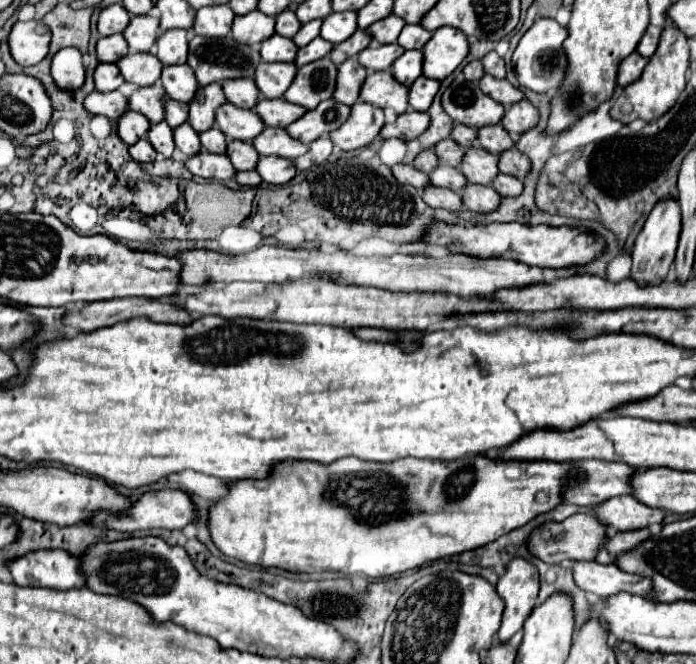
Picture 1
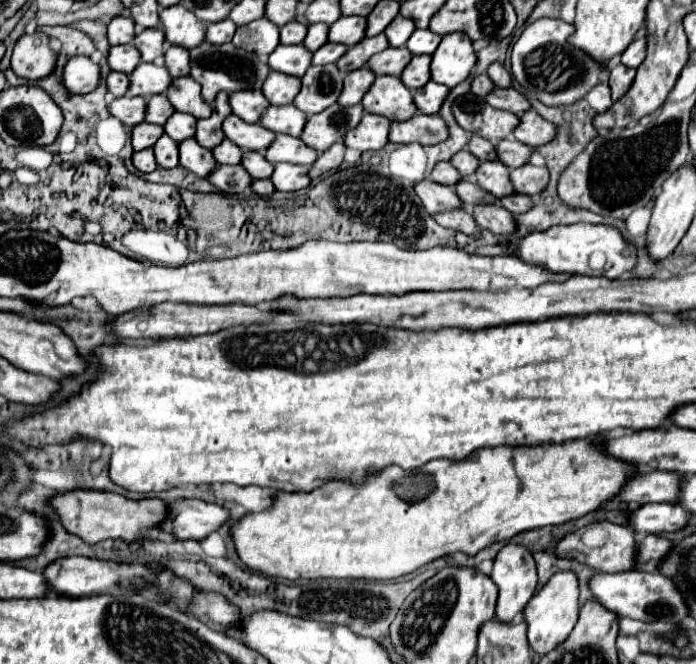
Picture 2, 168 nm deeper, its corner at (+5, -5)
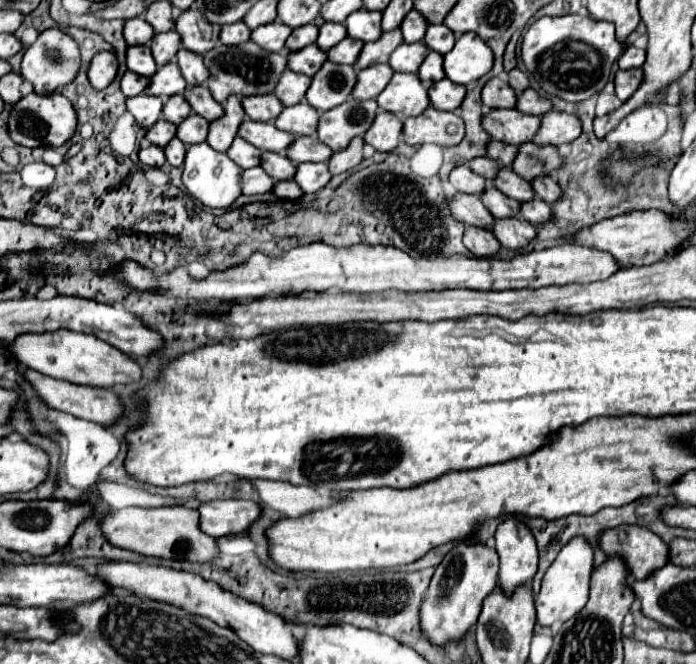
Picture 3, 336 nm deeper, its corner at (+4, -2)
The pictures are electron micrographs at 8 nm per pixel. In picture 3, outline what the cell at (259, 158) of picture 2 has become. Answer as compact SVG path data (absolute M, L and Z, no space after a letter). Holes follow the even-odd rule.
M262 152L260 166L266 174L270 174L274 180L290 180L294 176L294 162L286 160L282 154L274 152Z

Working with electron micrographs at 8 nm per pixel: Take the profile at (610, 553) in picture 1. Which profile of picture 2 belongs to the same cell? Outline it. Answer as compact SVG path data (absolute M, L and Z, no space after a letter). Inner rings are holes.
M647 535L639 545L637 545L637 571L647 571L655 573L657 567L661 565L661 559L669 555L673 549L673 543L659 537L659 535Z

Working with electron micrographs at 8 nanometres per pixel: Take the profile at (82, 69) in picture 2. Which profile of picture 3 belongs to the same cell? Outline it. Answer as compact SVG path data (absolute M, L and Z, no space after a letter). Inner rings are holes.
M98 52L88 66L88 80L92 88L104 90L114 80L116 70L118 70L118 62L114 52Z

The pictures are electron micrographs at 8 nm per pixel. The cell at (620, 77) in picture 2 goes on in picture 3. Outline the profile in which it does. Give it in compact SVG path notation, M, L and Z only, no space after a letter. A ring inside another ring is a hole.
M640 68L618 70L616 76L614 76L614 86L616 86L618 100L626 102L636 92L636 88L640 86L640 82L642 82L642 70Z

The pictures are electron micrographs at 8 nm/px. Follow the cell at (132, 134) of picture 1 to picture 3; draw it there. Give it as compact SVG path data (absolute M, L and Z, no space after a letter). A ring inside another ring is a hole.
M160 118L154 126L150 126L146 130L146 140L150 140L156 146L166 146L170 142L170 138L174 138L174 128L176 128L174 124Z

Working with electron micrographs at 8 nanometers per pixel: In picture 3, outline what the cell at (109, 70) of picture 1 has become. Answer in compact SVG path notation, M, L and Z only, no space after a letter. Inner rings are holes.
M126 72L120 80L120 88L122 88L122 94L124 96L138 96L144 88L146 88L146 78L134 74L134 72Z

